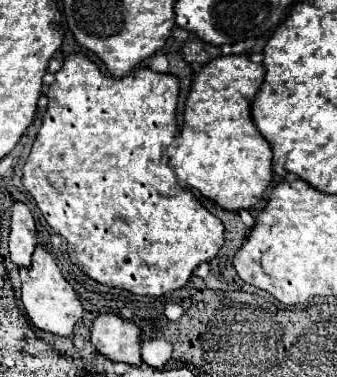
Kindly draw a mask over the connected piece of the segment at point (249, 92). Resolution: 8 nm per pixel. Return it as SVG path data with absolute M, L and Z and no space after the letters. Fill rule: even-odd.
M245 54L243 56L219 56L203 66L191 84L191 92L187 98L185 114L183 114L183 128L179 142L187 142L191 150L191 166L187 176L187 186L199 190L205 198L215 200L221 208L237 212L241 208L253 208L263 198L265 190L273 180L273 150L269 142L261 136L253 122L251 106L253 98L257 96L265 78L265 68L261 64L251 62Z

